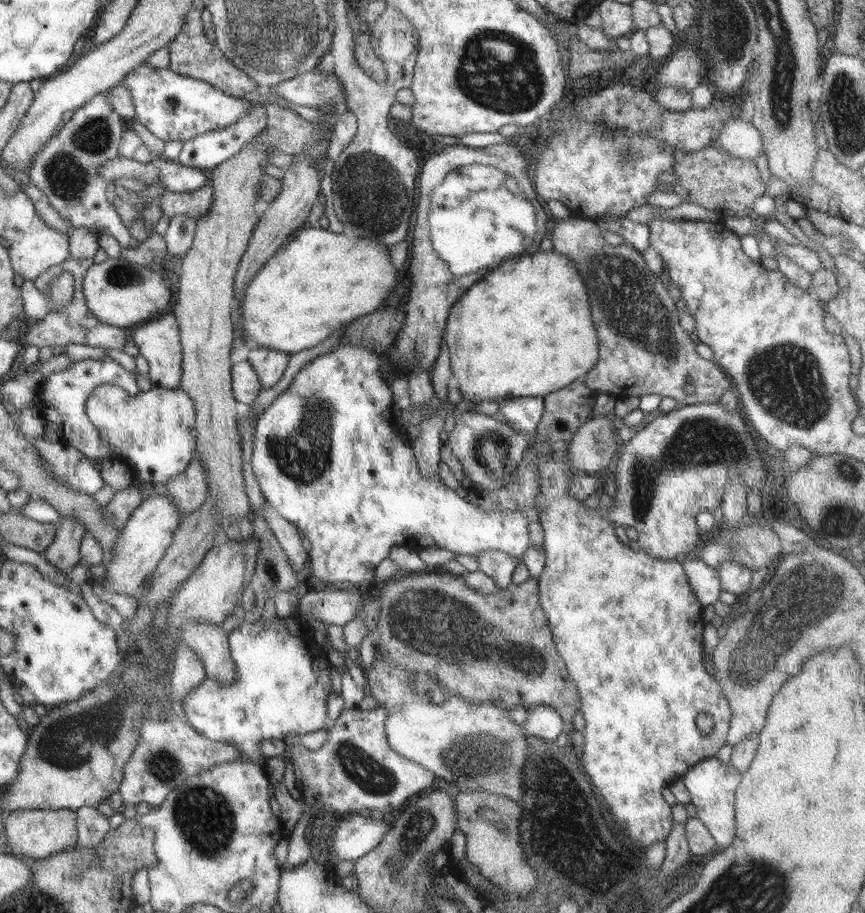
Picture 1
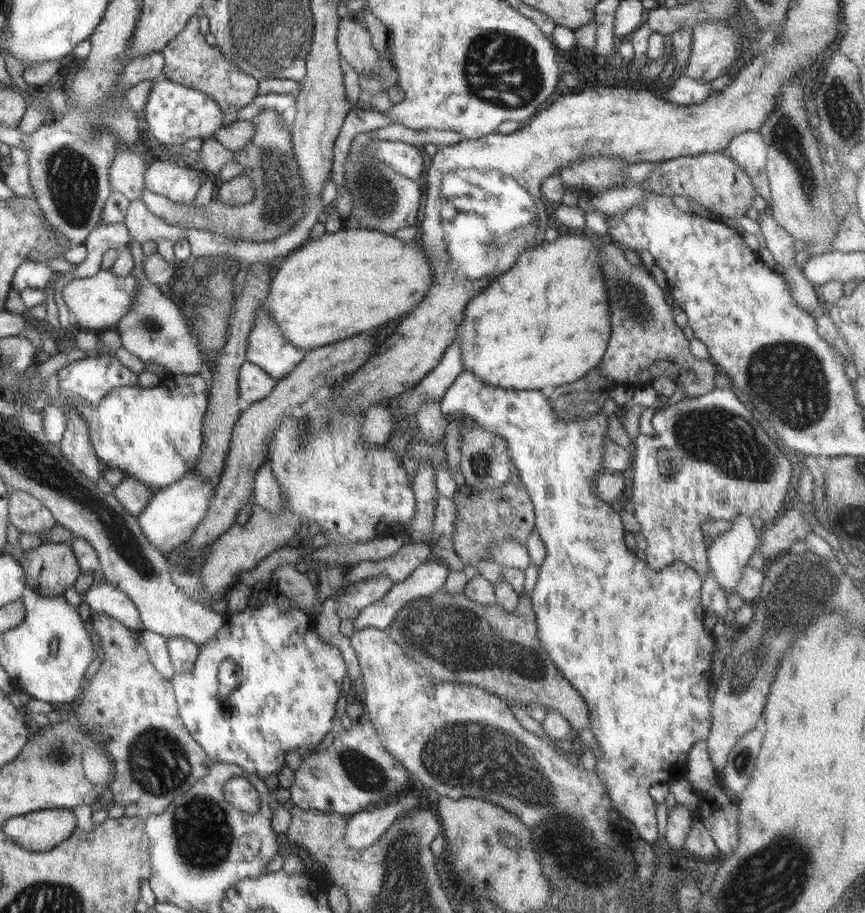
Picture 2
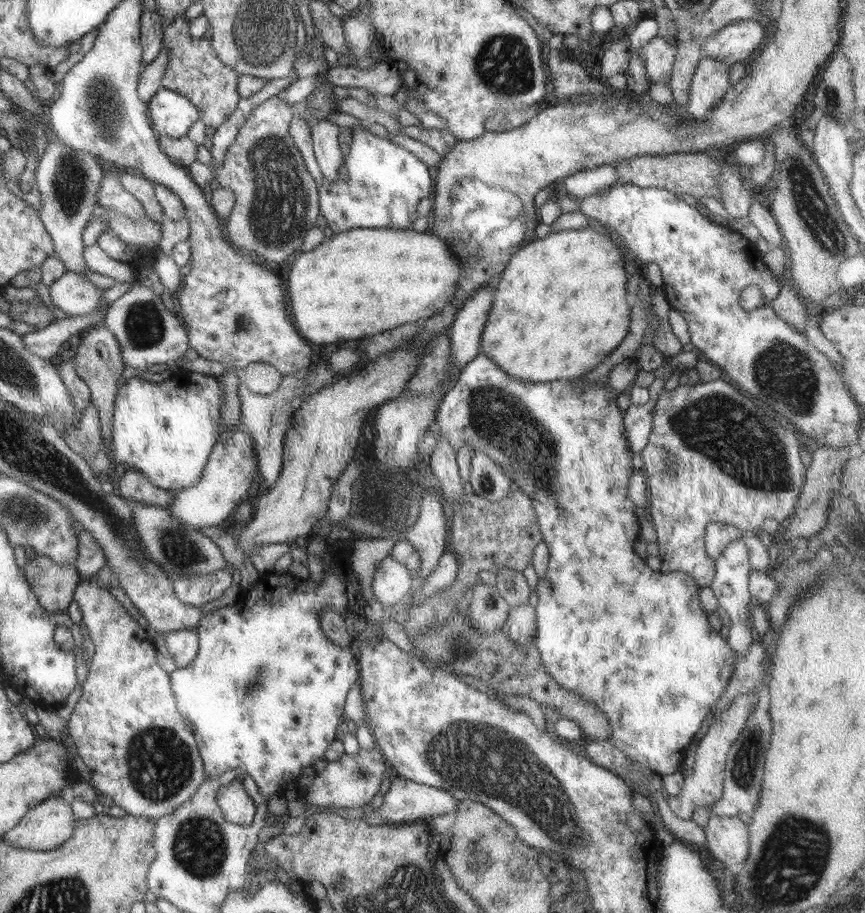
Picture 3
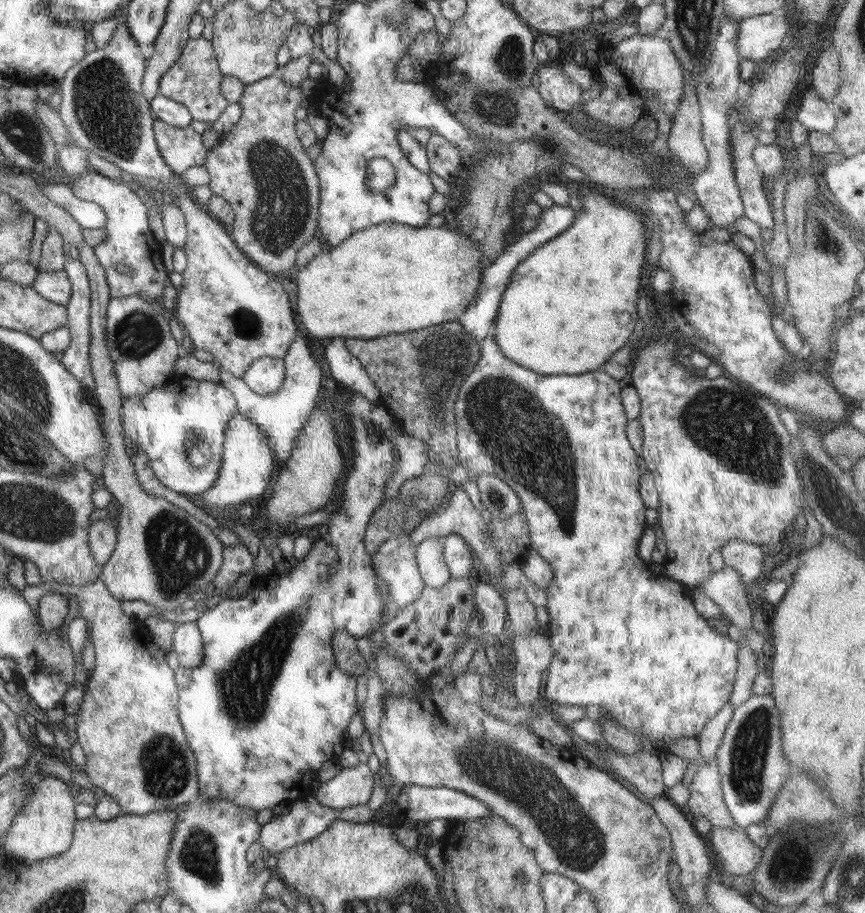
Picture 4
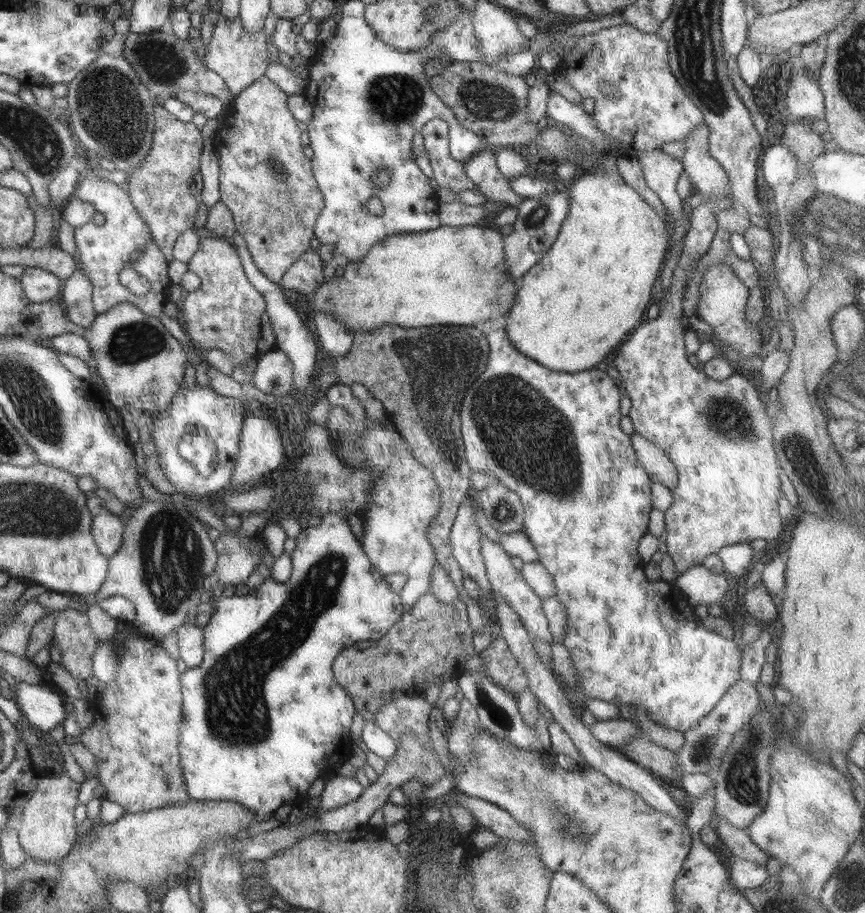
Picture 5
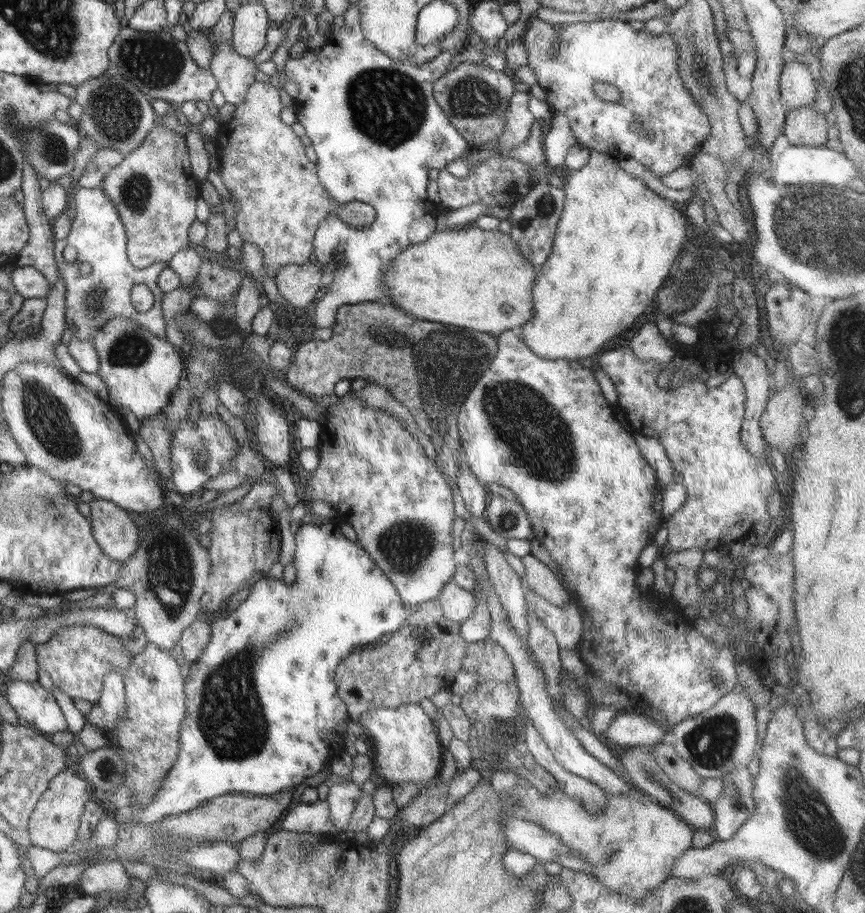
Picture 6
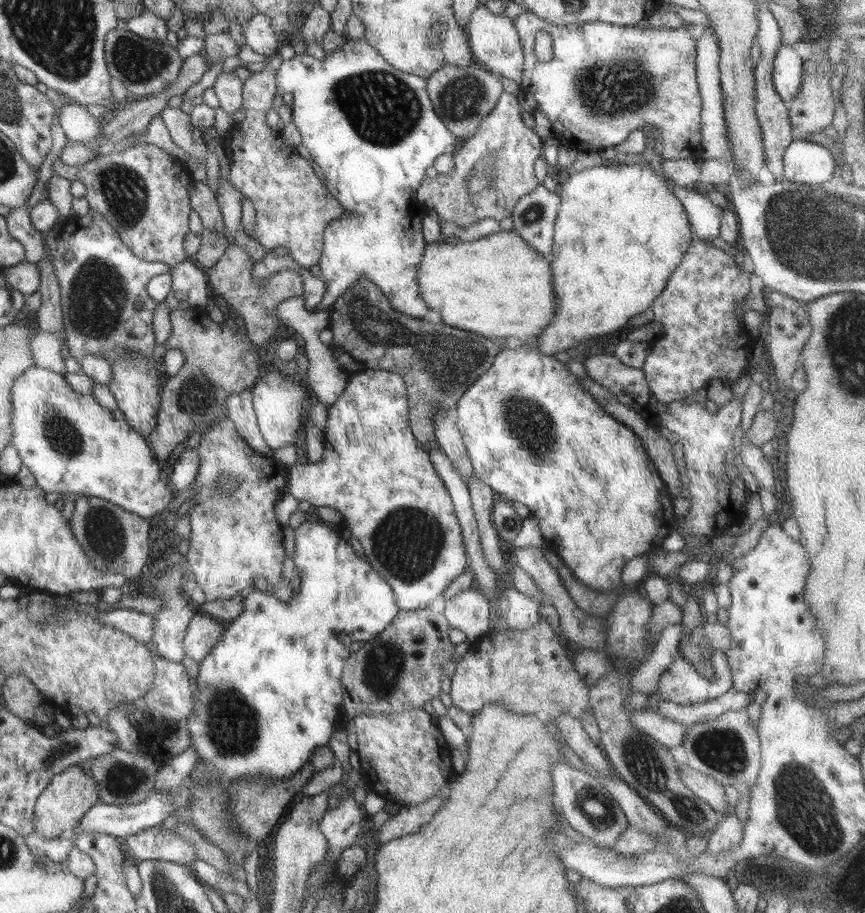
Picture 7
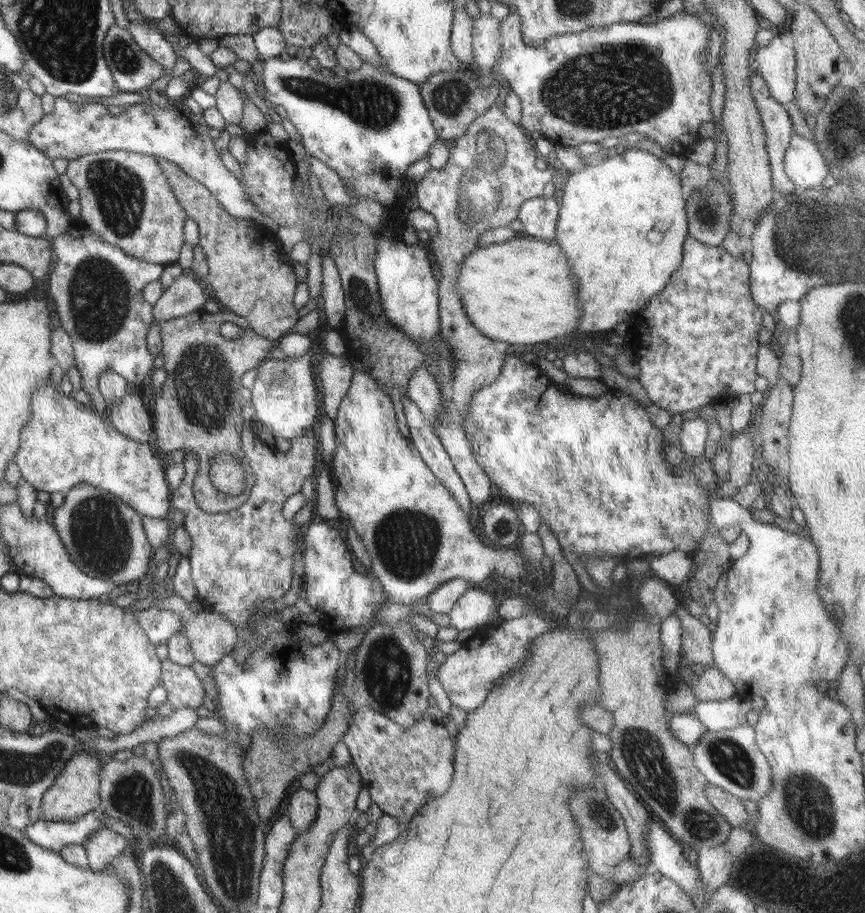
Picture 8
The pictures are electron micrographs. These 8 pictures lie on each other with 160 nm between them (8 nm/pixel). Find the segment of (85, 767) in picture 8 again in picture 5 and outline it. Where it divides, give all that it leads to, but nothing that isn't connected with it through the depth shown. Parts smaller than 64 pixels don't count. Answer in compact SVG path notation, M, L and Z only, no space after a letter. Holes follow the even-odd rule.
M65 772L39 781L38 790L24 805L17 825L19 843L29 858L42 862L60 862L74 848L74 842L78 838L74 820L74 808L78 808L78 790L80 784Z

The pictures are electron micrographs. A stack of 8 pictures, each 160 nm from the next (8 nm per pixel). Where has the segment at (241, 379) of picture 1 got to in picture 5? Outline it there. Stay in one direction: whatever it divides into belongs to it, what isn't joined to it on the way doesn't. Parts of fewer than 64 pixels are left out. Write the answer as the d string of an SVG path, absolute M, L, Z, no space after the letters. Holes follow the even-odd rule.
M274 348L263 354L257 364L256 374L246 383L250 382L250 385L275 399L291 394L293 364L285 352Z

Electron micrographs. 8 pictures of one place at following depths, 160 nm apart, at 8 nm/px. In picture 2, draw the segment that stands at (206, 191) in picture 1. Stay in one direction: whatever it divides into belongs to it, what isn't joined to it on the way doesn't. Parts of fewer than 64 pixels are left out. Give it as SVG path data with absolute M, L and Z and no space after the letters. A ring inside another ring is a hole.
M261 110L252 120L255 126L253 137L237 151L234 151L233 162L241 164L243 174L253 182L253 197L249 203L230 206L220 199L212 199L209 204L195 206L193 204L176 204L164 196L144 189L141 199L147 209L175 227L209 230L228 237L239 238L240 241L272 241L299 224L308 210L307 192L295 157L291 133L281 123L281 116L275 110Z

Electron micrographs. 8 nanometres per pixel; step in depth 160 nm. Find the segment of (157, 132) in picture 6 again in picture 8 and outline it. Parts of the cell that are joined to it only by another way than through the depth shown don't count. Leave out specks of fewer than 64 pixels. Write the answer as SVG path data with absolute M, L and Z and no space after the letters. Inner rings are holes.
M105 150L69 161L65 173L79 188L79 220L88 230L137 260L164 266L177 263L186 242L183 228L188 216L155 156Z

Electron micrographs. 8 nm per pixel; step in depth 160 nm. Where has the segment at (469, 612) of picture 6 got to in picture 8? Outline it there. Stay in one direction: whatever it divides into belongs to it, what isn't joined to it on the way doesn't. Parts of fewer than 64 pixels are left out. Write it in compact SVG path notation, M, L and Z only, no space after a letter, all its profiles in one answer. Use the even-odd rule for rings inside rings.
M471 586L449 612L451 626L460 630L474 630L479 632L491 622L495 614L496 604L494 596L484 589L478 590Z

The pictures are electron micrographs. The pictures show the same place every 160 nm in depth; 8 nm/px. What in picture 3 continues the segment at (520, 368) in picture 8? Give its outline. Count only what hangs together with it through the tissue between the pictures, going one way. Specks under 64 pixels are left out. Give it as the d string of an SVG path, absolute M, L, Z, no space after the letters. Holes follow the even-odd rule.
M478 353L468 364L465 364L452 387L443 396L437 411L437 432L447 438L449 444L458 451L462 446L472 450L481 450L496 464L501 466L504 474L512 480L515 488L520 488L532 499L539 530L543 541L548 545L548 570L542 579L541 589L537 590L539 601L535 606L537 616L537 631L535 645L539 650L541 661L547 673L566 690L572 691L580 698L596 705L603 714L612 733L608 741L624 752L634 764L654 770L657 775L671 775L682 770L682 764L688 747L695 742L695 735L702 728L706 716L714 709L716 702L724 694L732 672L736 654L729 642L722 638L719 632L708 623L708 614L698 598L701 589L692 578L683 572L663 573L648 567L645 559L636 556L634 542L640 538L640 526L634 510L636 505L628 496L630 476L636 469L633 465L633 452L628 445L626 427L624 426L624 411L618 409L614 392L606 386L588 386L584 380L574 381L554 380L554 382L538 383L522 382L508 376L504 370L486 353Z

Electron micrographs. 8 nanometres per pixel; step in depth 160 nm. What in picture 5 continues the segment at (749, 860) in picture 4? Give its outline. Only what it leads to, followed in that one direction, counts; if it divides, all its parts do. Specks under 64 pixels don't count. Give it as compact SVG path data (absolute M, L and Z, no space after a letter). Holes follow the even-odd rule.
M731 854L727 869L729 870L731 885L741 892L763 886L769 876L766 864L754 864L733 854Z

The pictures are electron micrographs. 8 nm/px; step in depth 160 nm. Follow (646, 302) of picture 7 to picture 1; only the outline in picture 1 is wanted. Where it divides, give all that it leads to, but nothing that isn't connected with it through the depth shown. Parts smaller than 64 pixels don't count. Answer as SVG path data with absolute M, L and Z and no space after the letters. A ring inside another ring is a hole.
M554 250L542 252L537 251L532 255L520 256L520 260L512 258L500 264L498 268L480 274L478 282L464 293L457 301L456 305L450 309L448 320L444 326L443 338L448 345L449 357L451 360L452 381L454 386L460 390L464 400L470 400L474 403L482 400L496 401L516 396L518 397L544 397L556 390L560 390L568 384L575 382L585 374L590 372L599 359L599 340L594 322L592 322L592 312L590 312L590 300L588 300L588 288L576 270L576 265L566 258L564 254L558 254Z

